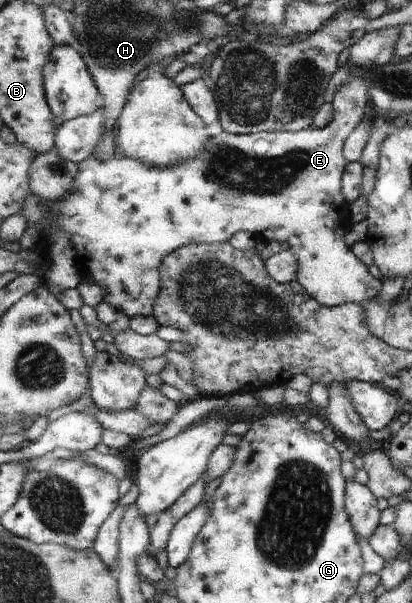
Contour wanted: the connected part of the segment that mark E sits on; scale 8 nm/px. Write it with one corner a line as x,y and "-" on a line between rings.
359,76
352,77
350,83
344,83
342,87
338,89
335,94
335,99
332,101
332,105
336,107
334,113
334,120
328,127
314,129
309,128
298,132
257,132
254,134
230,134
222,131
219,135
212,137
208,148
204,153
200,153
196,159
188,159
188,161
180,161
176,165
170,165
166,169
162,167
156,167
156,165
148,165
146,161
138,161
138,159
131,159
123,157
120,159
110,159
110,161
100,161
96,155
90,155
88,159
85,159
80,163
80,173
76,175
76,181
74,189
72,189
72,195
68,197
66,201
60,201
60,203
46,203
46,201
40,201
40,197
36,197
32,194
32,197
28,199
27,205
24,205
23,213
28,219
28,225
30,227
36,227
36,229
42,229
45,234
50,227
50,217
56,219
60,229
65,230
71,235
70,240
74,246
76,260
78,263
78,270
81,280
90,280
97,284
103,295
103,301
112,305
112,307
118,309
120,312
129,318
142,316
153,316
155,312
156,299
160,297
160,286
162,282
162,275
160,275
160,269
163,267
164,260
170,256
170,253
178,251
188,245
214,245
220,243
230,242
232,237
235,237
236,233
246,231
252,233
258,241
268,243
271,241
277,241
282,244
286,242
288,244
291,253
294,253
296,261
298,261
298,273
296,273
296,281
300,283
307,290
307,293
314,297
321,305
326,306
341,306
349,302
353,303
368,303
379,296
380,291
383,289
383,279
376,279
370,275
368,266
366,266
354,253
351,247
346,245
344,241
344,235
352,229
354,223
352,223
352,213
350,213
350,203
342,197
342,175
346,171
346,165
349,162
344,157
344,145
346,145
346,139
352,135
352,131
369,116
369,107
371,105
371,98
368,92
368,85
366,81

